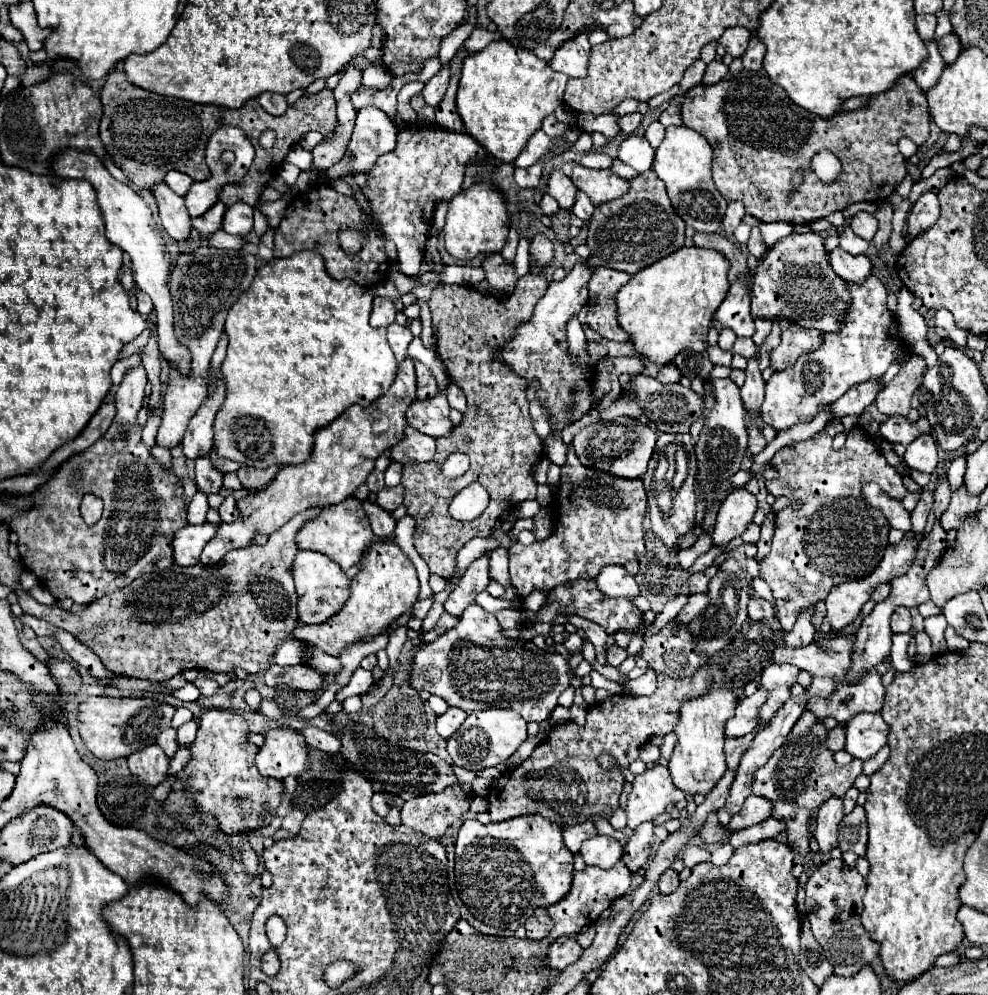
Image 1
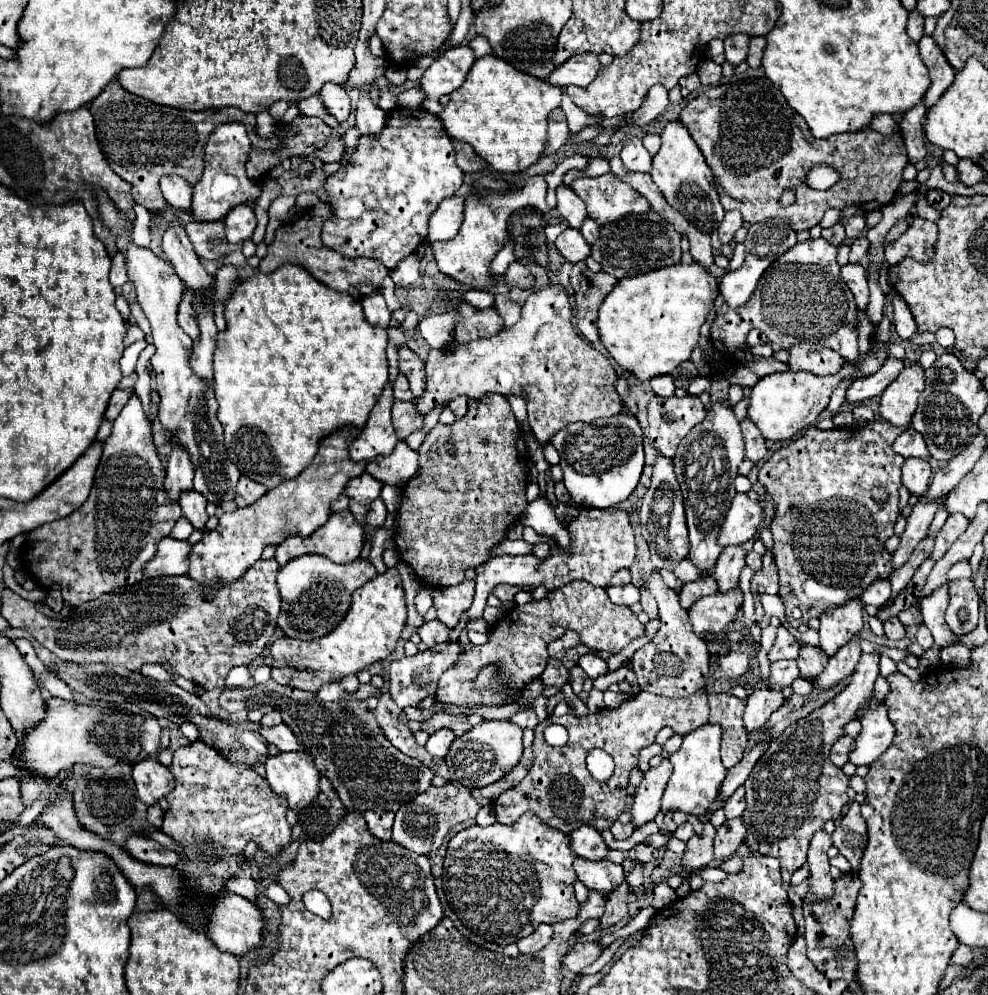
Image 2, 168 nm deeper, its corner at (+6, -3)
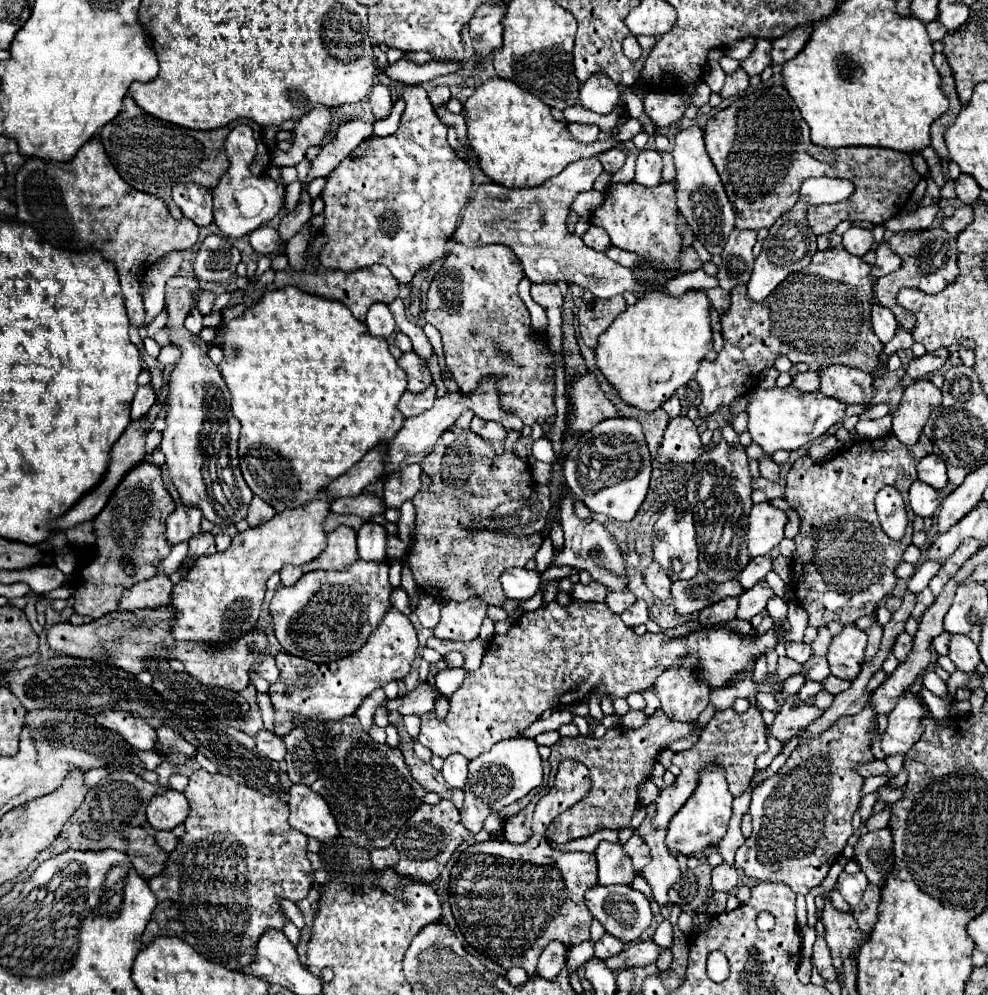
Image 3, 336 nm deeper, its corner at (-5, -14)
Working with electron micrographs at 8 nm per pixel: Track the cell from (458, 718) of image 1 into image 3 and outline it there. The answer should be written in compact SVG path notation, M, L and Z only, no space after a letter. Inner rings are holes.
M451 754L445 758L441 772L453 788L463 788L465 780L467 780L467 764L469 764L469 760L461 754Z

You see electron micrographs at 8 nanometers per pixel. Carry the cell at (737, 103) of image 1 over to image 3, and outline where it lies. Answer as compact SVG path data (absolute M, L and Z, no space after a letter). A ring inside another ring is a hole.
M783 86L761 88L755 94L743 96L731 106L717 110L707 120L705 146L733 204L737 228L771 228L783 212L795 206L801 182L811 176L847 178L855 184L855 192L847 200L811 206L807 210L807 222L815 236L833 232L843 220L885 224L889 218L903 212L915 184L921 180L919 172L913 168L911 156L899 150L879 146L827 150L815 146L809 140L807 122L801 118Z

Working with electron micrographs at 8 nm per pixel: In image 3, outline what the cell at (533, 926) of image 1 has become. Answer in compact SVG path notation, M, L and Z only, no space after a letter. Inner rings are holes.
M551 942L543 954L539 956L537 962L537 974L543 978L553 978L555 974L559 974L559 970L565 964L565 956L567 956L567 946L563 946L561 942Z

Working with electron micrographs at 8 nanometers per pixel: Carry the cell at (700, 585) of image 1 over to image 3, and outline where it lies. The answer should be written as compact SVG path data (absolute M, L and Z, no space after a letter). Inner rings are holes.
M723 598L707 608L703 608L699 612L699 622L705 624L705 626L715 626L715 624L721 624L721 622L729 622L735 618L735 610L737 610L737 598Z

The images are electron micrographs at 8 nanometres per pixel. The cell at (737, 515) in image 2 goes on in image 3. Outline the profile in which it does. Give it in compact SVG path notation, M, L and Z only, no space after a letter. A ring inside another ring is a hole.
M767 502L753 504L747 528L749 556L755 558L769 554L781 542L785 524L787 524L787 514L783 510L777 510Z

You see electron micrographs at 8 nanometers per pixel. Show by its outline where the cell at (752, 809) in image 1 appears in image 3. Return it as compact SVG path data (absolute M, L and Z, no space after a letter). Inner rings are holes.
M721 862L719 866L713 868L713 890L721 890L721 892L731 892L739 882L739 874L735 864L727 864Z

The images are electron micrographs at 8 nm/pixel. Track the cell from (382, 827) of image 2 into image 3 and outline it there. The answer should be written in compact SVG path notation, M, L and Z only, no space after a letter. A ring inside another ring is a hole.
M389 844L387 848L375 848L371 850L371 862L377 870L385 870L395 866L399 860L399 852L395 848L395 844Z

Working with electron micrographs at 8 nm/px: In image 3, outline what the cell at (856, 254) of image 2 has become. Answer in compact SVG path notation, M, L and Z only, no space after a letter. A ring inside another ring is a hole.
M883 242L883 244L879 244L879 248L877 248L877 260L875 260L873 268L871 268L871 274L873 274L875 278L885 276L885 274L893 272L895 268L899 268L899 264L901 264L899 256L895 256L895 254L891 252L889 244Z

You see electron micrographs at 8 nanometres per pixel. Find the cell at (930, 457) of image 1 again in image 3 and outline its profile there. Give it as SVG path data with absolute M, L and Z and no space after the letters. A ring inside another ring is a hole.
M915 480L909 488L909 504L917 516L931 518L937 512L939 498L941 498L941 494L935 488L929 488L929 484L925 484L921 480Z

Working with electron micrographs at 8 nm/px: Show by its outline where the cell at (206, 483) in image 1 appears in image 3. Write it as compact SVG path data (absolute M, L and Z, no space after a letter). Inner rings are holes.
M199 532L189 540L189 554L187 556L193 556L195 560L199 556L213 554L213 552L215 552L215 536L211 532Z

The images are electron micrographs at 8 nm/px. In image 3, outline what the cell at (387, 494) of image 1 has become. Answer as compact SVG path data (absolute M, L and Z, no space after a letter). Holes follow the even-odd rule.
M365 522L357 532L359 556L369 562L383 562L387 558L387 530L381 524Z

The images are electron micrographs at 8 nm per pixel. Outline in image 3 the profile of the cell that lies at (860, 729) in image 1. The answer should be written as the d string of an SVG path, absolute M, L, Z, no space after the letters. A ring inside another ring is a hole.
M909 692L899 698L895 710L889 714L889 726L881 736L881 748L885 756L907 754L911 750L921 736L919 720L925 716L925 712L927 706Z

